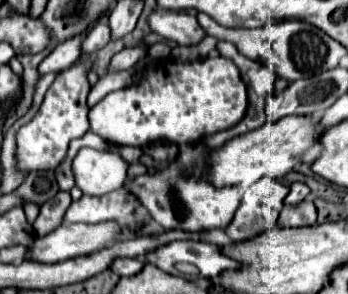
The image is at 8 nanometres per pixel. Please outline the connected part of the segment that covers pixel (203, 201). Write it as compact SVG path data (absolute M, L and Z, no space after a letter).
M190 144L182 150L178 160L168 166L162 172L156 174L144 174L128 180L124 188L134 194L142 206L150 212L150 216L164 228L164 230L186 230L186 232L202 232L202 230L212 230L212 228L224 228L232 222L240 200L242 200L242 190L238 186L228 186L226 190L214 190L214 186L204 184L204 182L182 182L182 178L174 178L182 166L190 166L190 162L198 162L198 158L206 158L206 146L202 144Z

